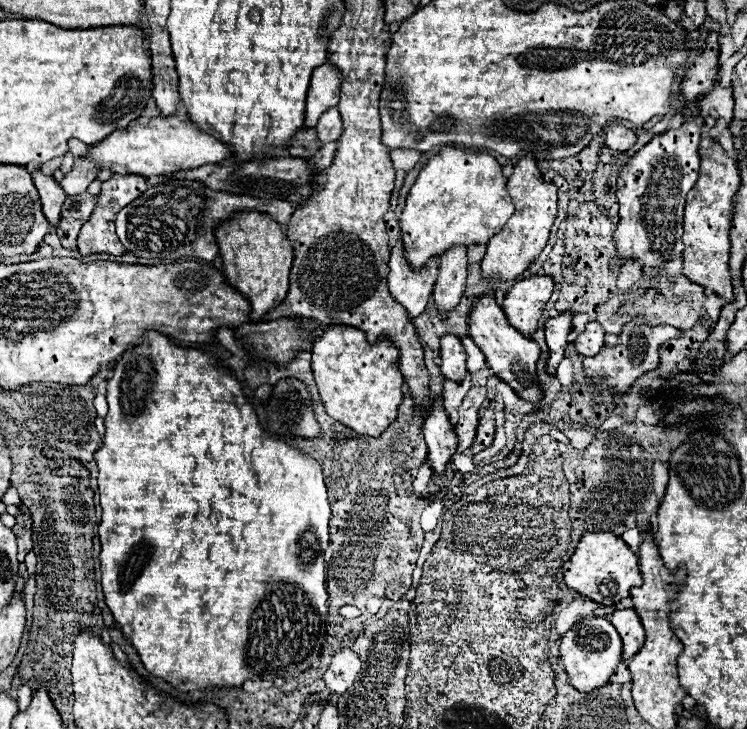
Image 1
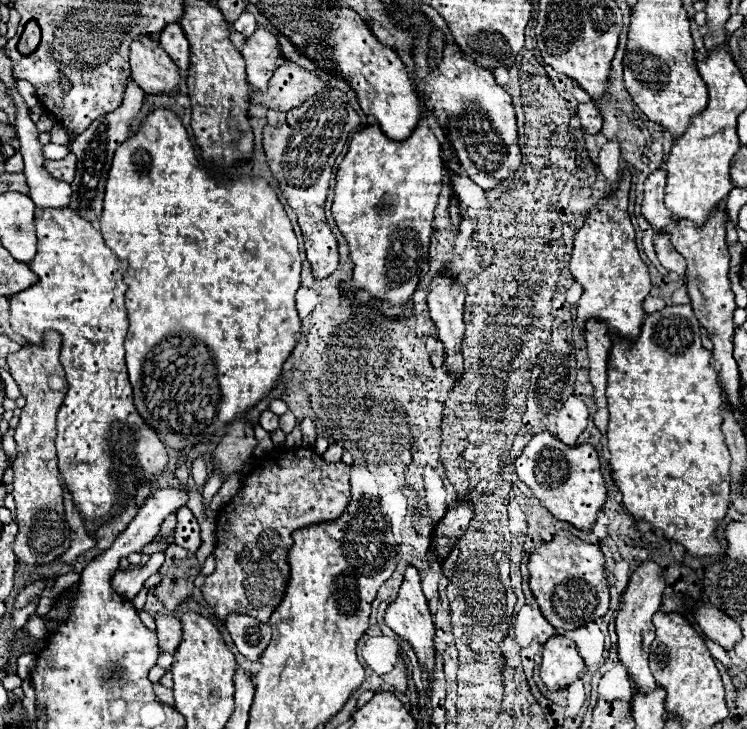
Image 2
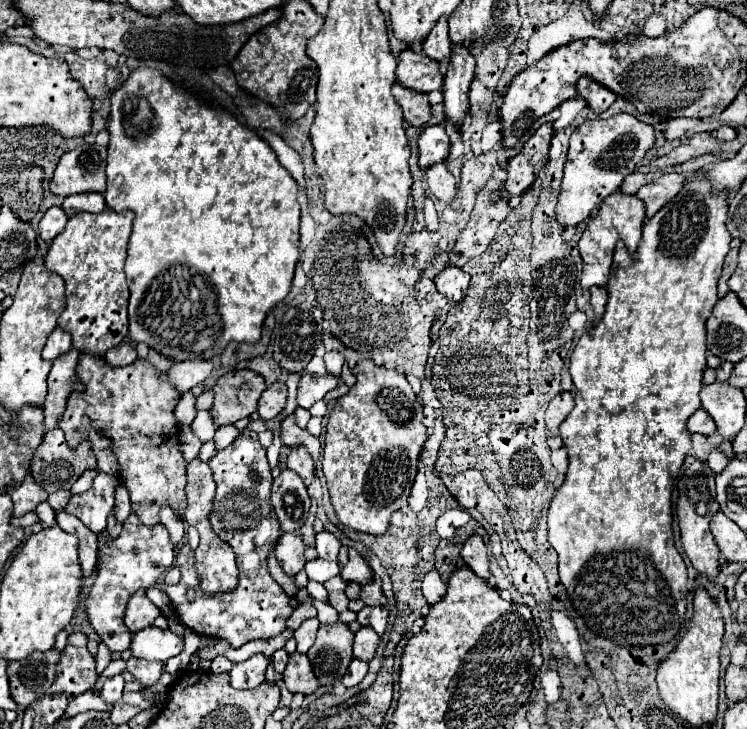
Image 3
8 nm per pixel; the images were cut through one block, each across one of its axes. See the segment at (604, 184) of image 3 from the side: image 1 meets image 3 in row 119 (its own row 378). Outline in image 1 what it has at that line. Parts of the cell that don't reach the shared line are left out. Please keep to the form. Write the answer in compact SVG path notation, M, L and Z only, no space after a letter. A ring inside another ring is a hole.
M632 320L624 326L618 344L614 348L604 348L600 356L594 356L592 360L584 358L584 370L592 378L608 378L608 386L612 386L616 392L628 392L630 386L638 376L642 376L648 370L654 370L658 366L658 346L666 340L680 338L682 332L676 332L674 326L646 326L644 320Z

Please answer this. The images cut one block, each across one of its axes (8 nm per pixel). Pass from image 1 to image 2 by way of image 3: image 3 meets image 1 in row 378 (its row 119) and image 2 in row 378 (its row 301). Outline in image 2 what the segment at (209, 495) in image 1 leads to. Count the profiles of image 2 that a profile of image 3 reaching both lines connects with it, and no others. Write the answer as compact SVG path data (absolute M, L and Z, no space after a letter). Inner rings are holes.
M158 108L144 118L140 130L132 136L132 140L126 140L114 154L114 162L106 182L100 232L104 236L106 246L116 254L116 258L128 262L128 272L124 274L124 282L128 284L126 310L130 318L130 328L128 328L124 348L126 348L126 366L134 388L134 404L138 414L144 418L146 424L150 424L156 430L160 440L172 450L180 452L196 446L198 442L212 442L218 436L218 432L226 428L228 422L236 420L238 414L252 410L260 400L264 400L274 390L274 384L282 374L282 366L296 346L296 332L300 332L302 322L294 306L294 294L300 282L302 258L298 252L298 240L292 232L292 224L290 224L290 218L286 216L284 206L280 204L276 192L268 186L266 180L240 176L234 182L221 182L220 186L215 179L210 178L202 170L180 118L170 110Z

